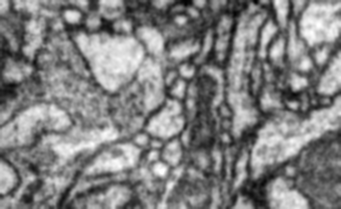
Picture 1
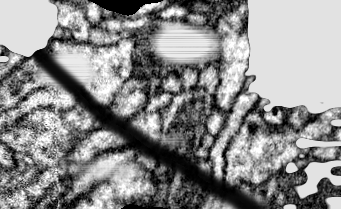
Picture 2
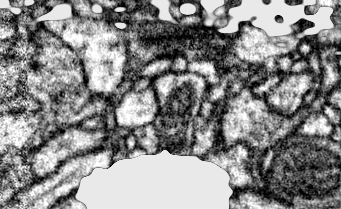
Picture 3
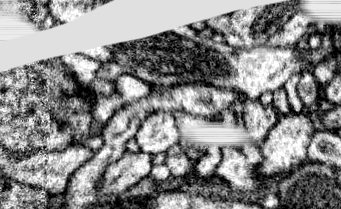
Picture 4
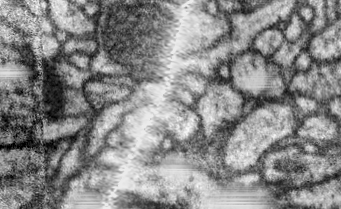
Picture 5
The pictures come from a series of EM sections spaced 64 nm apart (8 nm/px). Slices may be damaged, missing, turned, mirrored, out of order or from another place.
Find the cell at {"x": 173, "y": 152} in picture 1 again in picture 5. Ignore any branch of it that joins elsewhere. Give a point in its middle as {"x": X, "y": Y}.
{"x": 183, "y": 122}

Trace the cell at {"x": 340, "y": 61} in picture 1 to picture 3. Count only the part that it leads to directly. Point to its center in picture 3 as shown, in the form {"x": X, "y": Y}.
{"x": 287, "y": 99}

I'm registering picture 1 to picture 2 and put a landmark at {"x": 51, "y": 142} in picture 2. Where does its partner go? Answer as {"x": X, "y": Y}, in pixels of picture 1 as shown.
{"x": 47, "y": 158}

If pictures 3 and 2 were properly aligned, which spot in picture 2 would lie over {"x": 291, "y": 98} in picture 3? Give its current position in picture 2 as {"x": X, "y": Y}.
{"x": 298, "y": 116}

